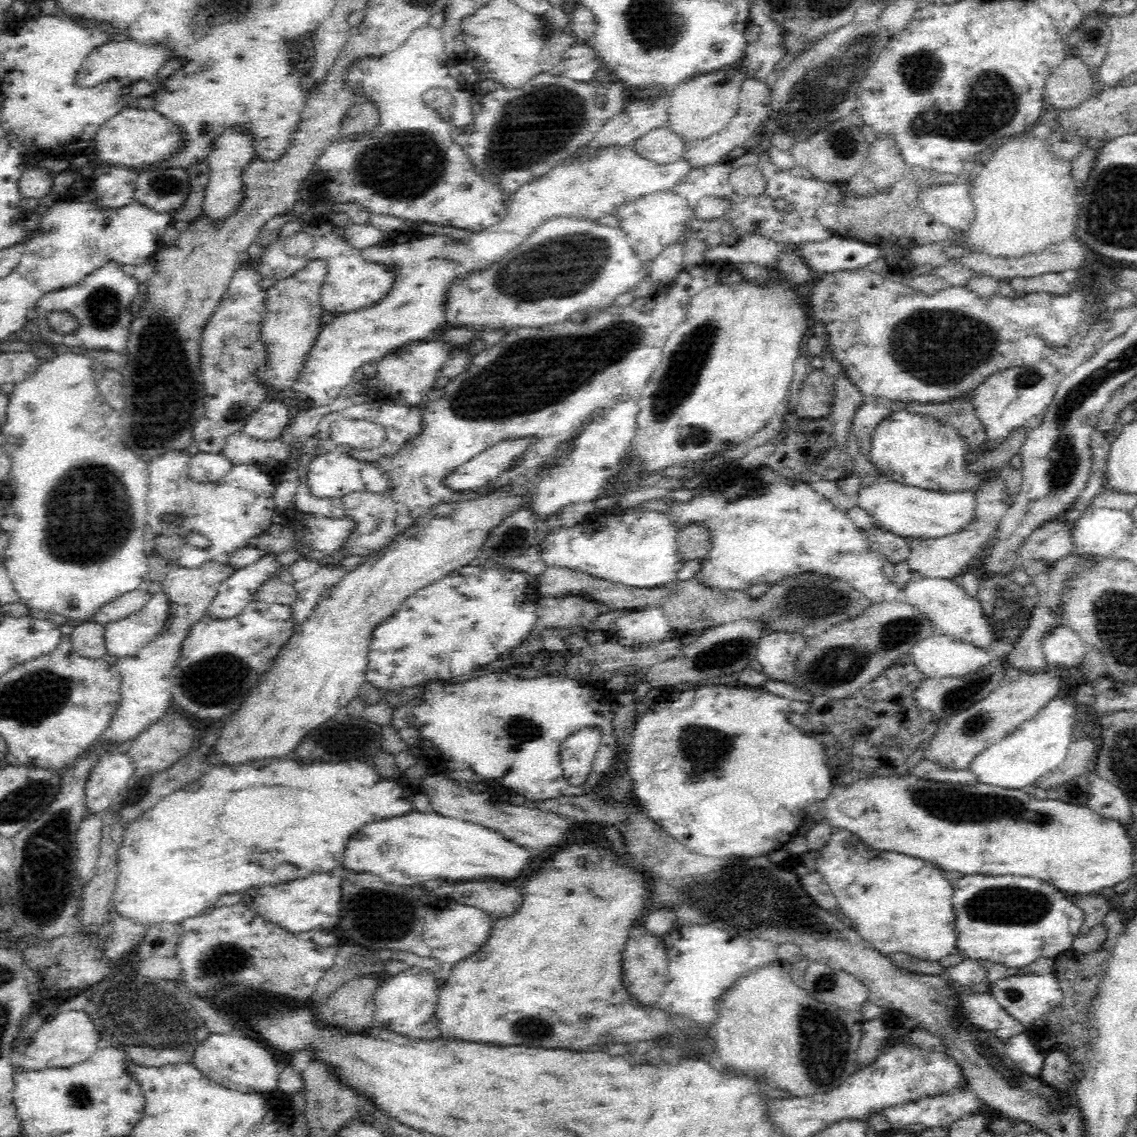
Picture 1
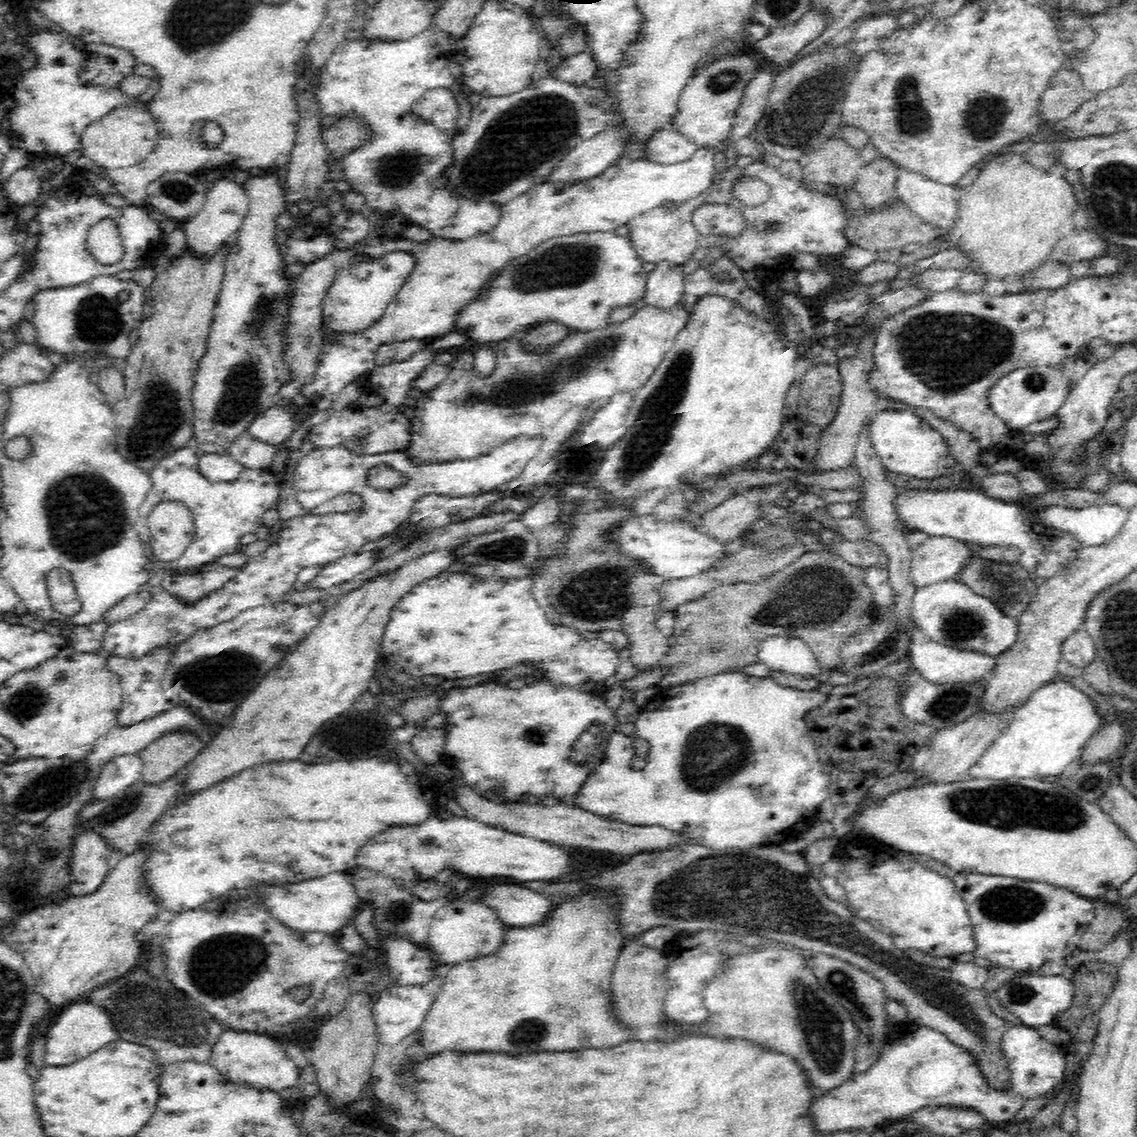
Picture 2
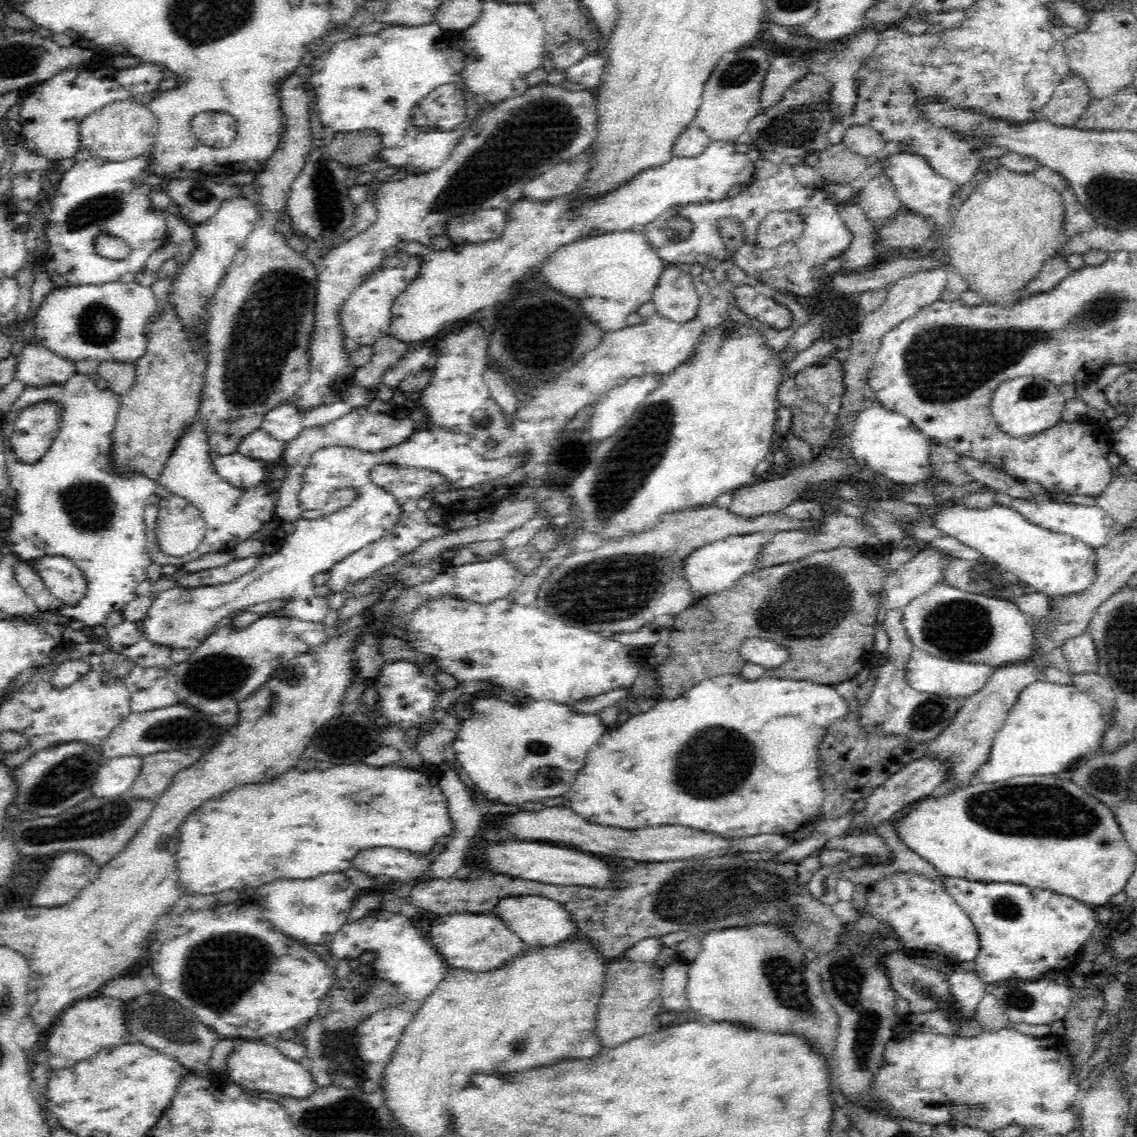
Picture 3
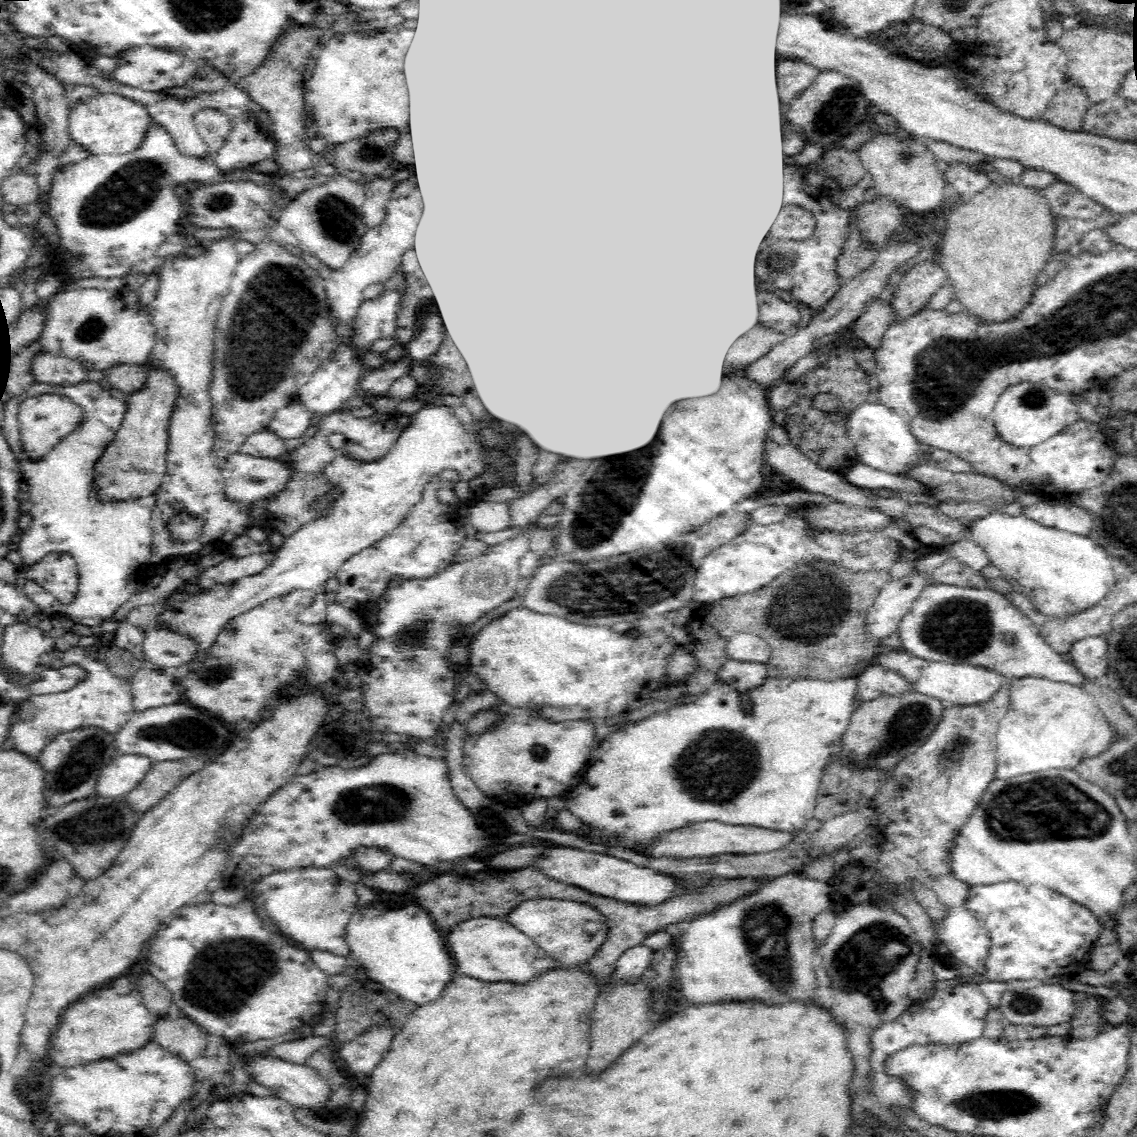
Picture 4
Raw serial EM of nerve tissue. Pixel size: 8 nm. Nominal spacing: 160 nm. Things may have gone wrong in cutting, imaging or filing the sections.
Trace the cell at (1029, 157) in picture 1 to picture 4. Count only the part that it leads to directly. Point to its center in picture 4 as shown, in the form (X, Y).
(994, 249)

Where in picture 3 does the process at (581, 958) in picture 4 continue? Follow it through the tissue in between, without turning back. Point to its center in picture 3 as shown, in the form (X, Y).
(537, 920)

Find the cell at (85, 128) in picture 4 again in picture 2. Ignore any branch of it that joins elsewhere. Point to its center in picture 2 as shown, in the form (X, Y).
(123, 139)

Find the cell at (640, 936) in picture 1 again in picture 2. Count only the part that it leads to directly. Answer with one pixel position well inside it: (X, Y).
(641, 980)

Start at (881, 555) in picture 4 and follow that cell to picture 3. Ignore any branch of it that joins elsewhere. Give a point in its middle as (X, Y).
(712, 568)

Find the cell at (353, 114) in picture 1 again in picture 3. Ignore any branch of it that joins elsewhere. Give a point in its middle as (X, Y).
(352, 148)

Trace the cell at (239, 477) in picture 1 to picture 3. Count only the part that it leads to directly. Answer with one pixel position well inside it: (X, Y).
(232, 514)

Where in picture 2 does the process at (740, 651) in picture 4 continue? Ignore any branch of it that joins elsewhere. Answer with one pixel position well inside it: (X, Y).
(792, 654)

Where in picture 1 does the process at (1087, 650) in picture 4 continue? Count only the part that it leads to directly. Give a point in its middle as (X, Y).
(1062, 645)

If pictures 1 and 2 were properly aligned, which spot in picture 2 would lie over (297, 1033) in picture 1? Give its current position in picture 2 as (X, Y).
(302, 1030)

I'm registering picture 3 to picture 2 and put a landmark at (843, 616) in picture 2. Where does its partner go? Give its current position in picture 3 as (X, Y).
(838, 619)

